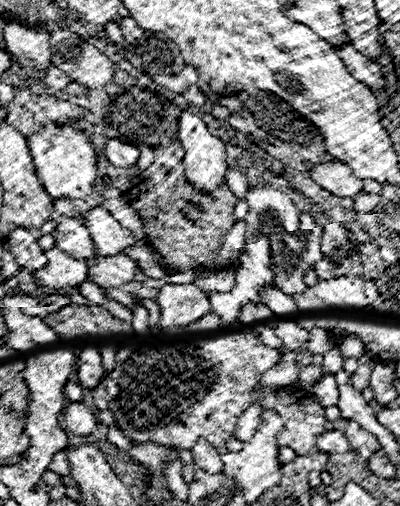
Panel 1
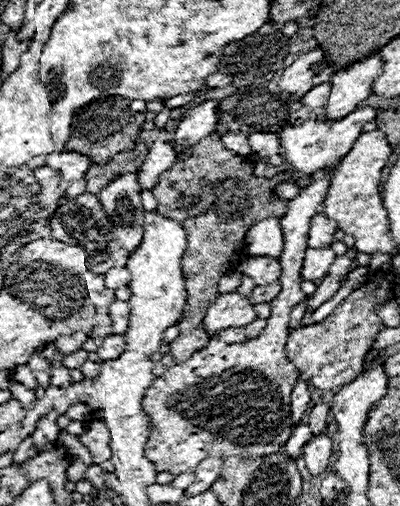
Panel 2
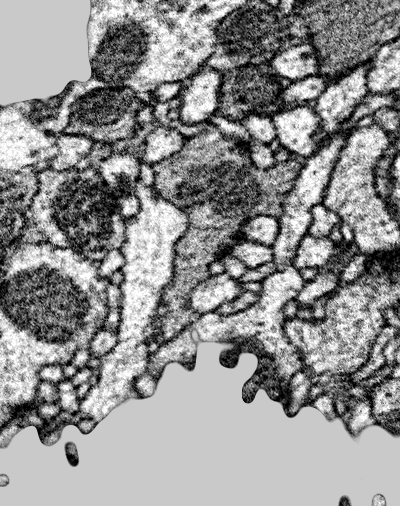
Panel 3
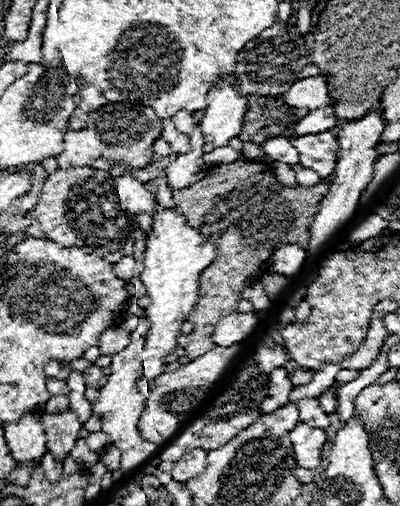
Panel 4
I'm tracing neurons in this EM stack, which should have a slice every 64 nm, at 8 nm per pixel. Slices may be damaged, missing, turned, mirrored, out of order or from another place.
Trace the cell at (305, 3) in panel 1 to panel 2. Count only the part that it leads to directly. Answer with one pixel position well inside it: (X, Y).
(46, 12)

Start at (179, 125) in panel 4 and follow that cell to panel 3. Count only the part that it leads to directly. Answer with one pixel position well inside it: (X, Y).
(166, 92)

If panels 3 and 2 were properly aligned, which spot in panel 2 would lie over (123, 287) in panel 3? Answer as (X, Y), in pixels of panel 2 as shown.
(129, 300)

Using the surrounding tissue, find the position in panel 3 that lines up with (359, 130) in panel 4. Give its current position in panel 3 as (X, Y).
(337, 103)

